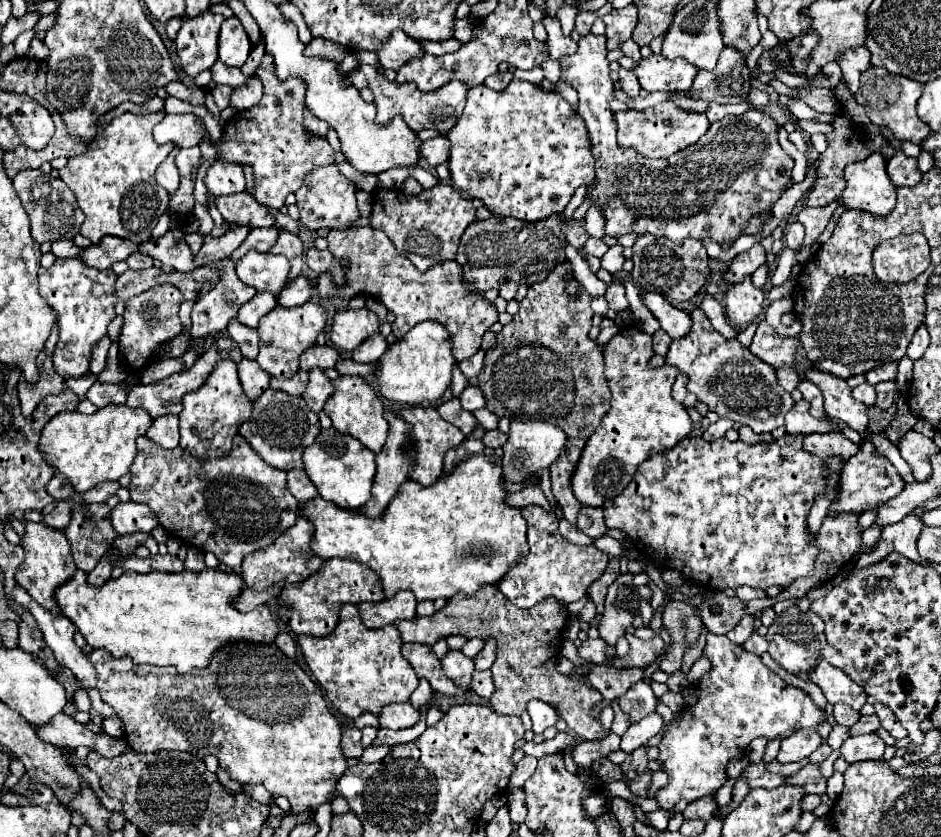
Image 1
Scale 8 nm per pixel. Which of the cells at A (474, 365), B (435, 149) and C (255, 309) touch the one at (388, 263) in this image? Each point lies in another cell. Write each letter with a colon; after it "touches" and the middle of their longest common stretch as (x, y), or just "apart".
A: touches (471, 356)
B: apart
C: apart

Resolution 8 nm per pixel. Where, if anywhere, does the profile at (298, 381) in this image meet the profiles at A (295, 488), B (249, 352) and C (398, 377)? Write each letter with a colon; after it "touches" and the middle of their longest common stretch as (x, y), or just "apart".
A: apart
B: apart
C: apart

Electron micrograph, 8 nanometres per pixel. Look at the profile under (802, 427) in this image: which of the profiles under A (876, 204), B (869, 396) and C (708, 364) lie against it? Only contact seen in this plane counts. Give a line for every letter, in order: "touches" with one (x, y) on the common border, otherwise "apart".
A: apart
B: apart
C: touches (786, 414)

